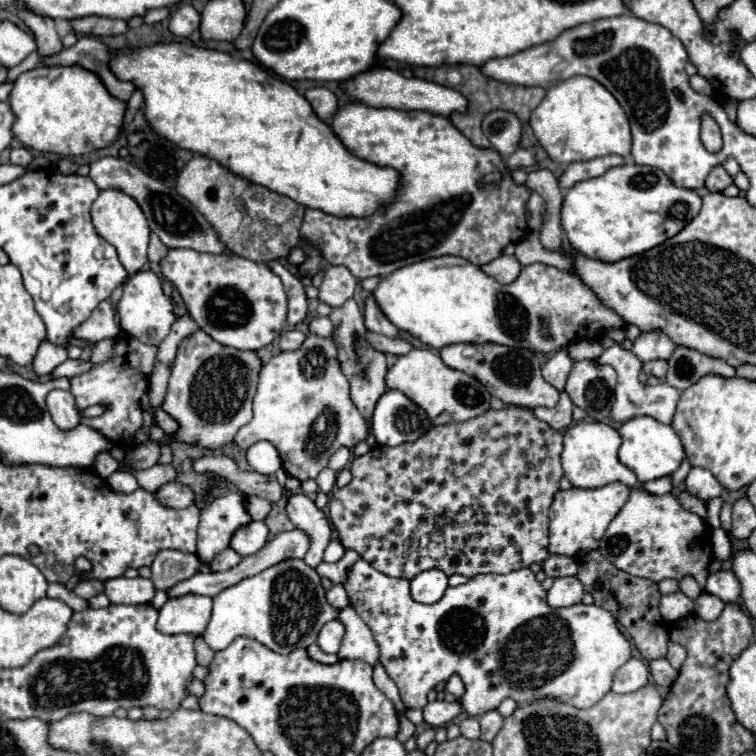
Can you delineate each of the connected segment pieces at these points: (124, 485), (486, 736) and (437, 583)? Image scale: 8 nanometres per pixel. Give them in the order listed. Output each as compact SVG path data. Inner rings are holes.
M117 470L114 472L107 479L107 483L113 491L124 494L129 494L129 492L133 492L133 490L137 490L137 488L139 488L139 484L137 484L135 476L126 470Z
M489 710L479 718L479 724L481 724L481 738L485 742L491 742L503 726L503 716L497 710Z
M425 570L411 580L411 596L421 604L435 604L447 590L447 576L439 570Z

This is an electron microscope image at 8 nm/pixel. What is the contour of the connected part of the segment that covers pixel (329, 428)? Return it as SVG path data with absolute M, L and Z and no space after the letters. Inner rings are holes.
M309 334L303 346L295 352L281 352L273 356L259 372L259 382L257 382L257 394L253 400L253 418L249 424L245 424L237 436L235 444L243 450L253 446L257 440L269 440L281 454L283 460L283 470L297 478L297 480L307 480L307 478L317 478L317 474L327 466L329 458L333 456L335 450L341 446L353 448L357 442L365 440L369 434L367 422L355 408L353 400L349 398L349 380L343 376L337 360L337 348L335 342L329 338L321 338L315 334Z

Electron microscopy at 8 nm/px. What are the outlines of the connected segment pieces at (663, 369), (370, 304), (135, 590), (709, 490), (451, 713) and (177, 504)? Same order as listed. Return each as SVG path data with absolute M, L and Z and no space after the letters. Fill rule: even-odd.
M665 360L645 362L645 372L651 372L657 378L665 378L665 374L667 374L667 362Z
M373 296L367 300L365 304L365 326L371 330L371 332L379 332L383 336L391 336L391 338L401 338L401 332L397 326L393 326L385 314L379 310L379 306L375 304Z
M111 578L105 580L105 594L111 600L111 604L149 604L155 588L149 578Z
M691 468L687 480L685 480L685 490L691 496L699 496L699 500L709 502L711 498L717 498L723 492L723 486L715 480L715 476L709 470L703 468Z
M429 702L425 708L423 708L423 716L425 716L425 722L431 724L431 726L445 726L447 722L451 722L455 716L459 716L463 712L463 706L461 702Z
M169 482L167 486L161 486L155 492L155 498L167 508L187 508L191 502L195 502L193 490L181 482Z

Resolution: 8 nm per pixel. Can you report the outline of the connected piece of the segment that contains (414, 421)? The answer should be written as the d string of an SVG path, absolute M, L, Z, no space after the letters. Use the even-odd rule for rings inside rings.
M387 390L373 412L371 428L381 446L399 446L405 442L415 442L431 430L431 420L427 414L405 394L397 390Z

